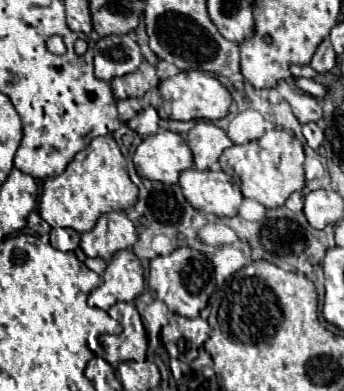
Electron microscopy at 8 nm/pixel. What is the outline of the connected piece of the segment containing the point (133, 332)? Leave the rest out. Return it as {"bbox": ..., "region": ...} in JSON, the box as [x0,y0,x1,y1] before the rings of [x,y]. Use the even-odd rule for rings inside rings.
{"bbox":[87,302,147,366],"region":[[[117,302],[108,314],[119,321],[123,331],[119,336],[101,336],[98,339],[90,334],[87,343],[93,354],[95,352],[111,366],[129,360],[143,362],[147,352],[147,332],[136,307],[131,302]]]}

